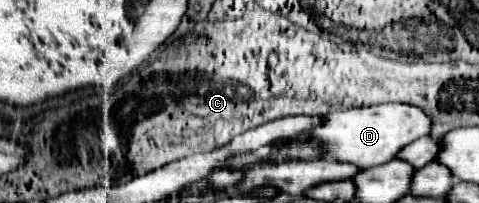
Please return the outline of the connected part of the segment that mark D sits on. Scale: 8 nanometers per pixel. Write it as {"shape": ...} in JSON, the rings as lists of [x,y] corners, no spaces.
{"shape":[[[386,102],[386,104],[368,106],[368,108],[348,108],[348,110],[326,114],[324,118],[326,118],[326,126],[318,126],[318,130],[314,130],[314,134],[308,138],[316,138],[316,140],[324,142],[324,158],[352,162],[360,168],[380,166],[380,164],[394,160],[396,154],[404,146],[412,144],[414,140],[418,140],[422,136],[430,136],[430,130],[432,130],[432,118],[422,108],[412,106],[412,104],[402,104],[402,102]]]}

